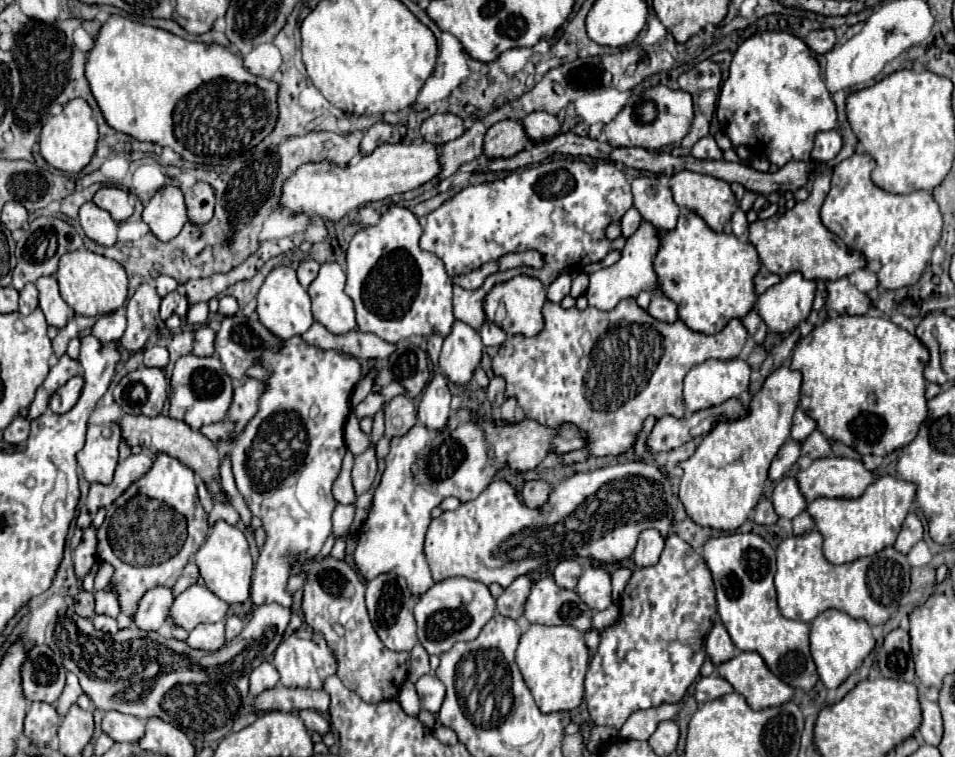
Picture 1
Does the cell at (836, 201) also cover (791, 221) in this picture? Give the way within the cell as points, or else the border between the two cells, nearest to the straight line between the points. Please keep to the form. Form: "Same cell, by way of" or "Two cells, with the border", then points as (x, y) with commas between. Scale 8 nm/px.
Two cells, with the border (834, 168), (830, 182), (830, 191), (821, 207), (821, 219), (823, 220), (823, 225), (831, 233), (837, 235), (850, 252), (857, 252)

